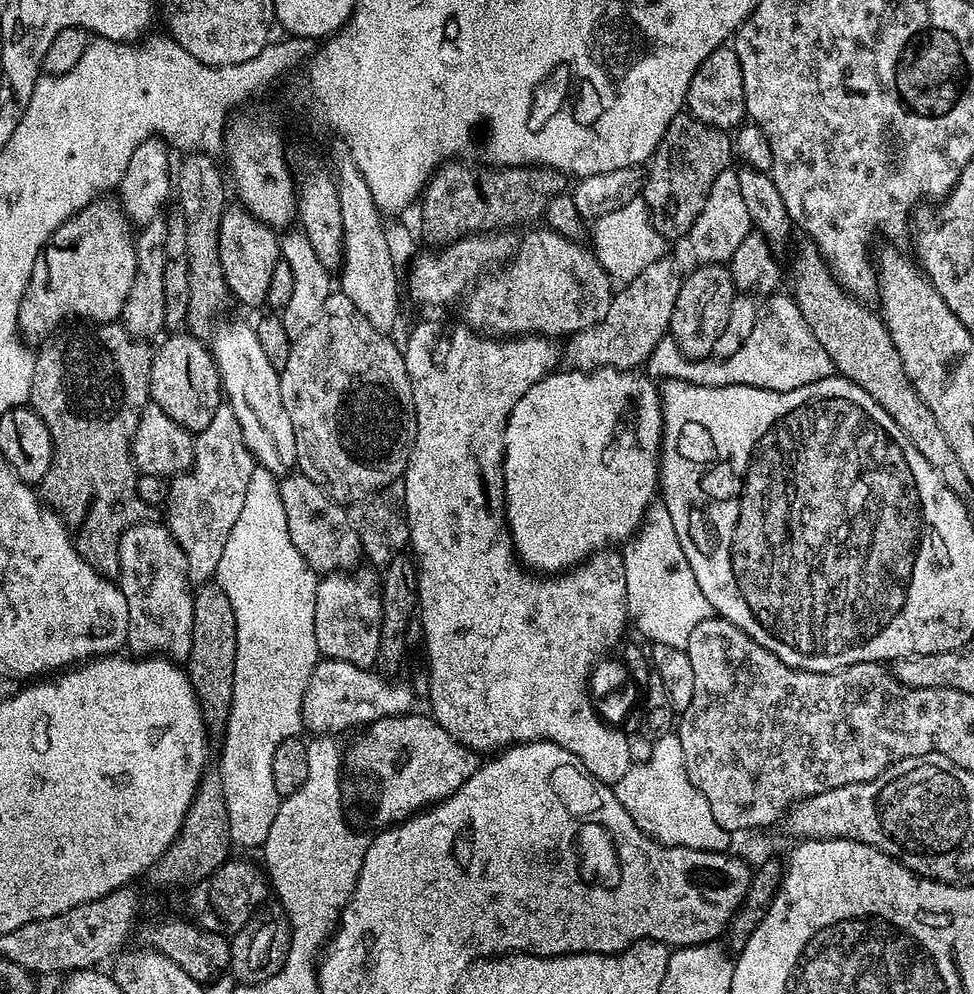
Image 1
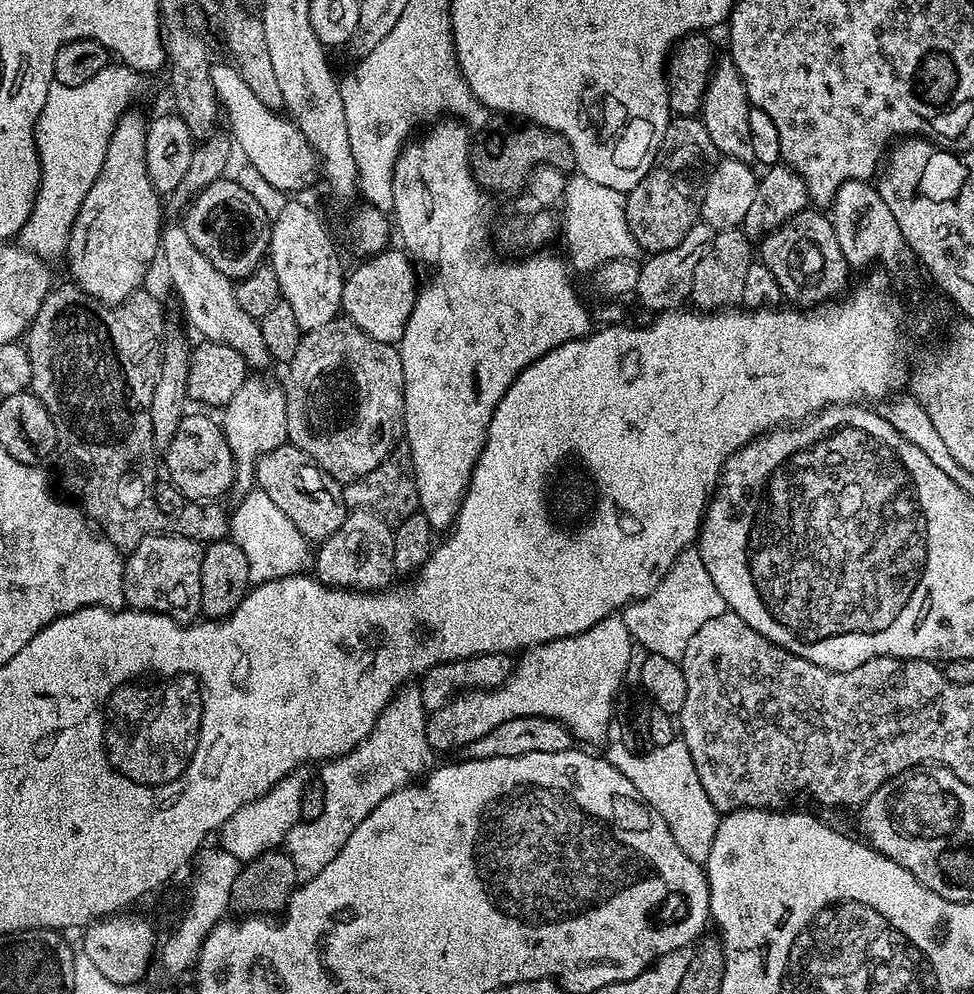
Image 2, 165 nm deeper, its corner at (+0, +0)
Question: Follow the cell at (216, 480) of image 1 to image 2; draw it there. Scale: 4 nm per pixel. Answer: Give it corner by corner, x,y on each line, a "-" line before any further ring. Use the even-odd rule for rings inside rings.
249,378
234,393
234,398
222,409
224,438
236,463
234,492
242,497
252,491
256,478
256,457
288,443
286,430
286,398
283,387
267,384
264,380

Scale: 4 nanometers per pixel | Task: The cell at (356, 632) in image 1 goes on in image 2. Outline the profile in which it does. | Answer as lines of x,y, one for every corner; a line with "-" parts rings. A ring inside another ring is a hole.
363,510
349,511
348,517
326,538
314,552
315,579
321,584
329,584
332,588
346,588
354,592
378,592
393,583
397,575
394,570
394,528
389,521
382,519
378,514

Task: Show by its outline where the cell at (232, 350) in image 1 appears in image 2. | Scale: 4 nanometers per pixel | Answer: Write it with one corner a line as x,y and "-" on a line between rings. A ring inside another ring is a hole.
179,223
172,224
160,233
159,255
164,256
164,268
172,279
172,288
178,299
184,303
184,316
197,328
205,340
230,346
242,354
249,369
264,368
270,364
266,342
262,342
262,330
257,317
246,314
236,298
233,281
229,280
222,270
210,266
210,258
190,242
190,234

